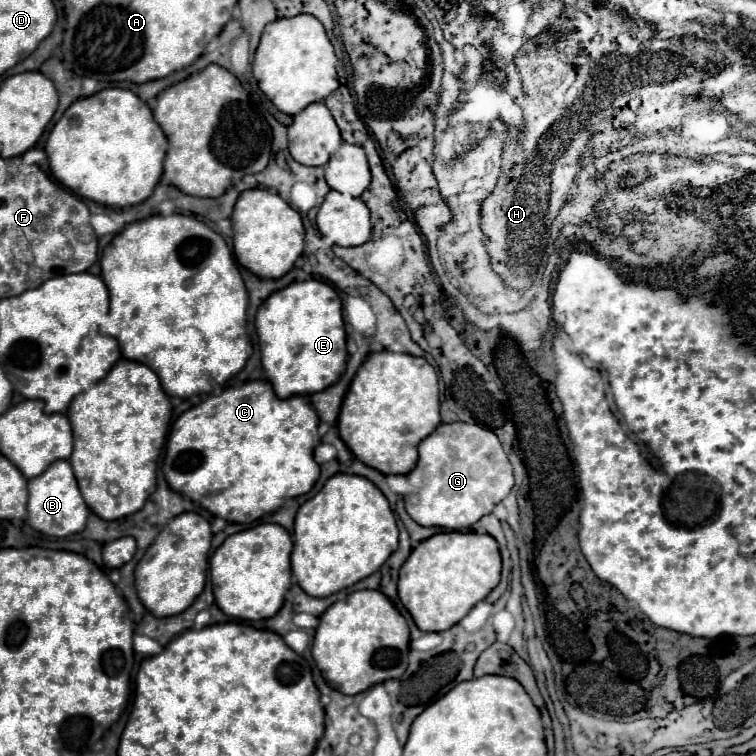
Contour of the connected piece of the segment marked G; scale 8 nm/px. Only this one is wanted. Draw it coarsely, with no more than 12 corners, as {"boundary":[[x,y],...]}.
{"boundary":[[440,424],[404,496],[418,524],[466,530],[514,486],[500,440]]}

